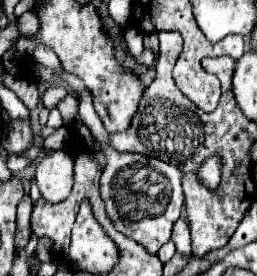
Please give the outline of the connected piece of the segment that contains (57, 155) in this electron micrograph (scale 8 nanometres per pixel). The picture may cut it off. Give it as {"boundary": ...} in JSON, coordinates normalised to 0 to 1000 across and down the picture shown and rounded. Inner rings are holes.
{"boundary":[[[257,540],[202,547],[148,591],[140,656],[179,728],[233,736],[272,707],[280,656],[288,656],[280,605],[288,605],[280,562]]]}

